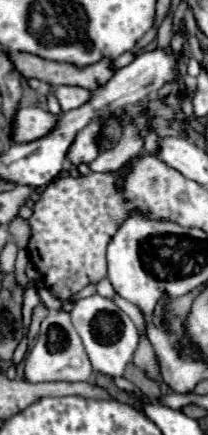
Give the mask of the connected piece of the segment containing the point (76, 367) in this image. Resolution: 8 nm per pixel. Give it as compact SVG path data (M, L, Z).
M50 311L50 315L42 321L36 343L30 347L30 353L24 359L24 379L28 383L44 383L44 381L88 381L92 377L92 365L86 357L82 339L78 337L70 315L62 311Z

